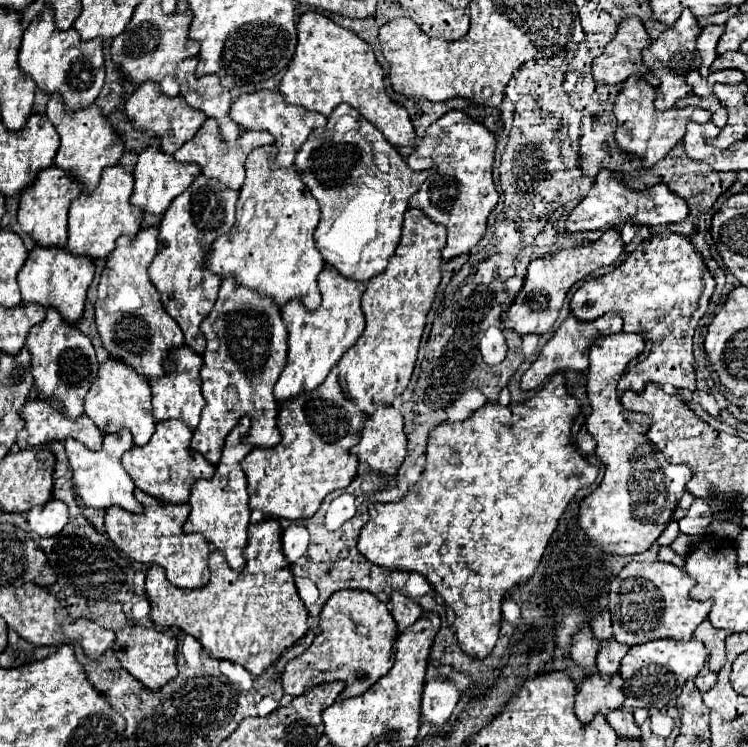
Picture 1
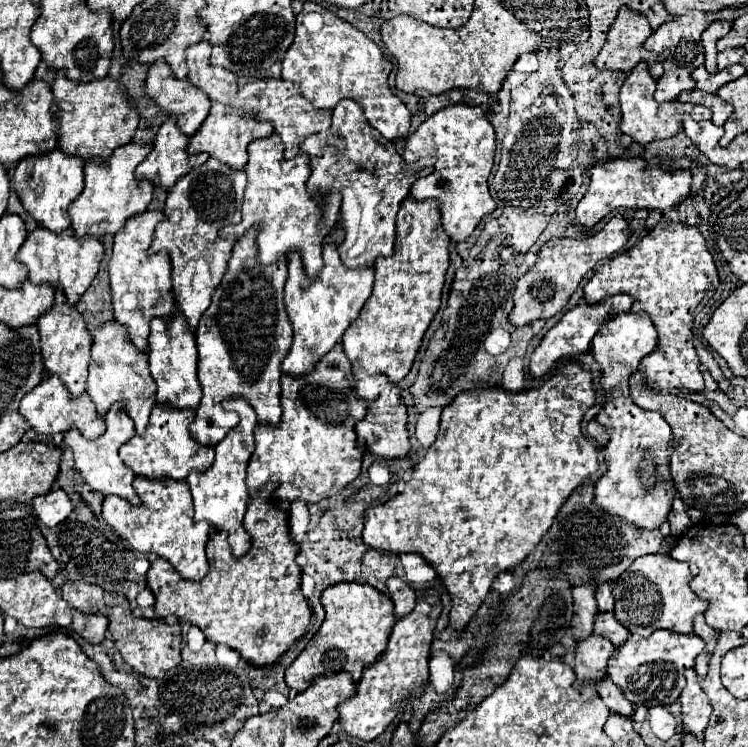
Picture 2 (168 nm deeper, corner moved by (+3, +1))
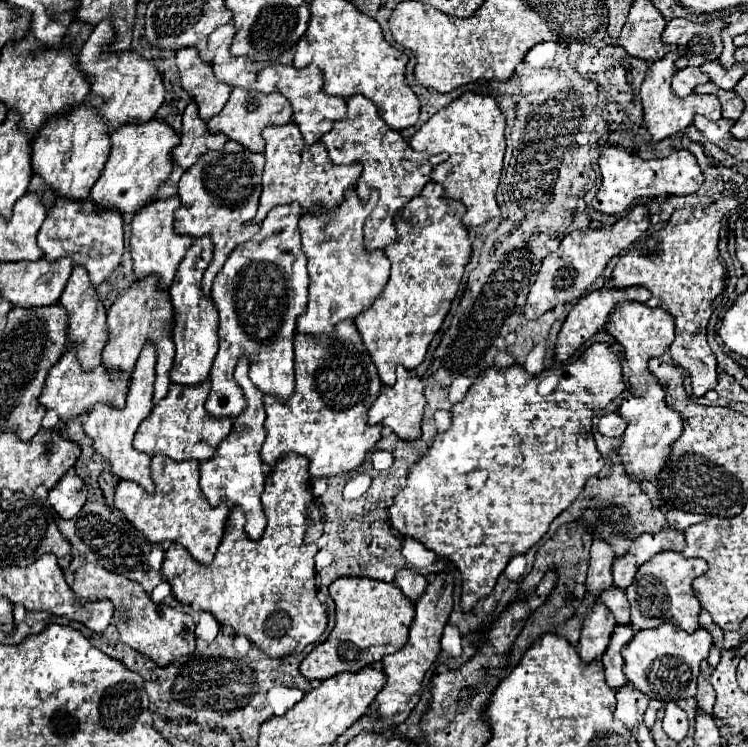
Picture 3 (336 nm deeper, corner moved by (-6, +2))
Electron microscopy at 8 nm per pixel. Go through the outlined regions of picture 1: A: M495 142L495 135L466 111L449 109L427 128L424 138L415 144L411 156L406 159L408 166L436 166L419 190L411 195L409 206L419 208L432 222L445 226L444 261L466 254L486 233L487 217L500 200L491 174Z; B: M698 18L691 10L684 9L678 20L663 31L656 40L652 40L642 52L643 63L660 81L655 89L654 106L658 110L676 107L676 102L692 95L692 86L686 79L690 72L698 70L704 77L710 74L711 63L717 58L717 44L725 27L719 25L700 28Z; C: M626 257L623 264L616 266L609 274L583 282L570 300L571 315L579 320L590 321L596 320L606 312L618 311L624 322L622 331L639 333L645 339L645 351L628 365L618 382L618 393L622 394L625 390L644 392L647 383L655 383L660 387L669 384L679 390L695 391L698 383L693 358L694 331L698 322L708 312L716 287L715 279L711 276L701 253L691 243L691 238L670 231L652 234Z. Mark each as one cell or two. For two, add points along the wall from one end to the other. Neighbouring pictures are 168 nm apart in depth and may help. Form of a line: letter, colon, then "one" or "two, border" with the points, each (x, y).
A: one
B: two, border (702, 29), (695, 43), (700, 55), (698, 69)
C: one

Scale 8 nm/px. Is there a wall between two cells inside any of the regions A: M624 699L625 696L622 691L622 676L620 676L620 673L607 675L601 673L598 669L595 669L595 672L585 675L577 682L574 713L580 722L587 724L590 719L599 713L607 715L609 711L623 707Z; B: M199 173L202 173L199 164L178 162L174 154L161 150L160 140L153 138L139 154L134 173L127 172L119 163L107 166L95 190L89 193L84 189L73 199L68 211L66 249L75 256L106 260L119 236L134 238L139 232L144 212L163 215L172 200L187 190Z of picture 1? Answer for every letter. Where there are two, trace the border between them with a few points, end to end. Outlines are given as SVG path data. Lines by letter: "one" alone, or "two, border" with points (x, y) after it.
A: one
B: two, border (134, 173), (133, 188), (129, 200), (144, 211)

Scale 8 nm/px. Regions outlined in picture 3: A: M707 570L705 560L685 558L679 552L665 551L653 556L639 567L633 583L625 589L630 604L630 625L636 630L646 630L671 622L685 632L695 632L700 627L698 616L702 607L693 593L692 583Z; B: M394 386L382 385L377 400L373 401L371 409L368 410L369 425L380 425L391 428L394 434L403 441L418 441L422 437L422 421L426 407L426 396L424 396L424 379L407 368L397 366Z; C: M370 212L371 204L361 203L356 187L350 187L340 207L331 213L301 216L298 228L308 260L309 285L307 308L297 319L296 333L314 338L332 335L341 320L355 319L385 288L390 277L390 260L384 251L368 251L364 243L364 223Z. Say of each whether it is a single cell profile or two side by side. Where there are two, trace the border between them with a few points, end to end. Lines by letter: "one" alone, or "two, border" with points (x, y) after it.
A: one
B: one
C: one

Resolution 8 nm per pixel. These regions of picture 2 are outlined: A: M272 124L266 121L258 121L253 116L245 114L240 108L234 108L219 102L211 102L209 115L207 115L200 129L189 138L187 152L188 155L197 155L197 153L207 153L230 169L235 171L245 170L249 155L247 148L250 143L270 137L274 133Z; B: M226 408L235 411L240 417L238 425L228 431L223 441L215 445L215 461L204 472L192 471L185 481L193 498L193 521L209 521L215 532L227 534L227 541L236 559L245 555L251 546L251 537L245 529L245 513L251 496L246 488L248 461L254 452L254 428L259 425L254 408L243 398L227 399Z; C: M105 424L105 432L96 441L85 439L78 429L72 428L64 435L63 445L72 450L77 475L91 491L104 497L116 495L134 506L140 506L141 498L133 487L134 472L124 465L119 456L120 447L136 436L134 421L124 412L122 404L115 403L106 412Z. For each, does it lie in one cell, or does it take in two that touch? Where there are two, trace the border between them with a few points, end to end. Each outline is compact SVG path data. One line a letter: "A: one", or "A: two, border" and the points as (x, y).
A: one
B: one
C: one

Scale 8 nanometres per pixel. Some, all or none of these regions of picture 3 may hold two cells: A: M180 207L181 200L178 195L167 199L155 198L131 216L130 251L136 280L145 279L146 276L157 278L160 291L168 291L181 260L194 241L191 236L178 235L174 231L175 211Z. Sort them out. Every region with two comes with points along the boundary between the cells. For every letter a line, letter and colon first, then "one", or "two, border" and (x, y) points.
A: one

